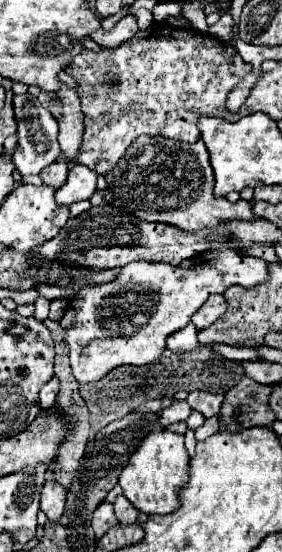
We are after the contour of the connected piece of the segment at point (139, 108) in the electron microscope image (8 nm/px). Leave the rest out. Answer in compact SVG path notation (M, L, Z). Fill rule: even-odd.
M154 22L150 24L146 30L140 30L136 32L128 42L120 44L118 48L112 48L112 50L100 50L100 52L90 52L90 50L84 50L82 56L76 56L68 66L66 66L66 72L78 82L78 96L82 100L82 112L84 112L84 126L86 126L86 132L84 132L84 146L82 146L82 154L78 156L78 160L72 160L74 164L84 164L88 166L90 170L98 172L98 174L106 174L110 172L112 168L116 168L118 160L124 158L126 154L126 148L134 142L134 138L142 136L142 134L148 134L148 136L164 136L164 138L174 138L178 142L188 142L188 144L194 144L200 138L200 131L196 124L202 116L218 116L218 118L226 118L228 120L228 114L232 114L228 108L226 108L226 98L228 94L240 84L240 80L250 74L250 64L246 64L238 52L230 50L230 44L228 42L220 42L218 38L214 38L212 34L202 34L202 32L196 32L192 28L174 28L166 22ZM114 74L118 76L118 82L110 82L108 76Z

